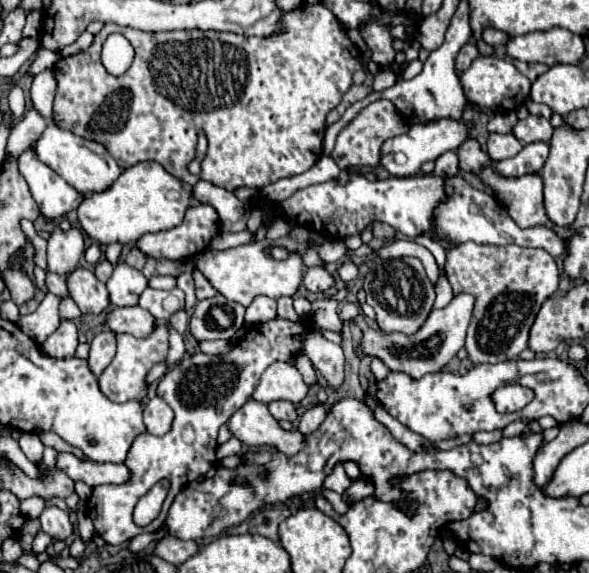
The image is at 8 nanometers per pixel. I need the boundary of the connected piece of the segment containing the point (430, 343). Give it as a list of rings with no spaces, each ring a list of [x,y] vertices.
[[[460,293],[454,295],[452,301],[444,309],[432,309],[426,323],[420,327],[416,335],[404,335],[404,333],[388,333],[384,335],[380,329],[364,329],[362,331],[362,349],[366,355],[380,357],[390,371],[402,371],[412,375],[412,379],[420,379],[426,373],[440,371],[456,353],[464,347],[466,329],[472,319],[474,309],[474,295]]]

